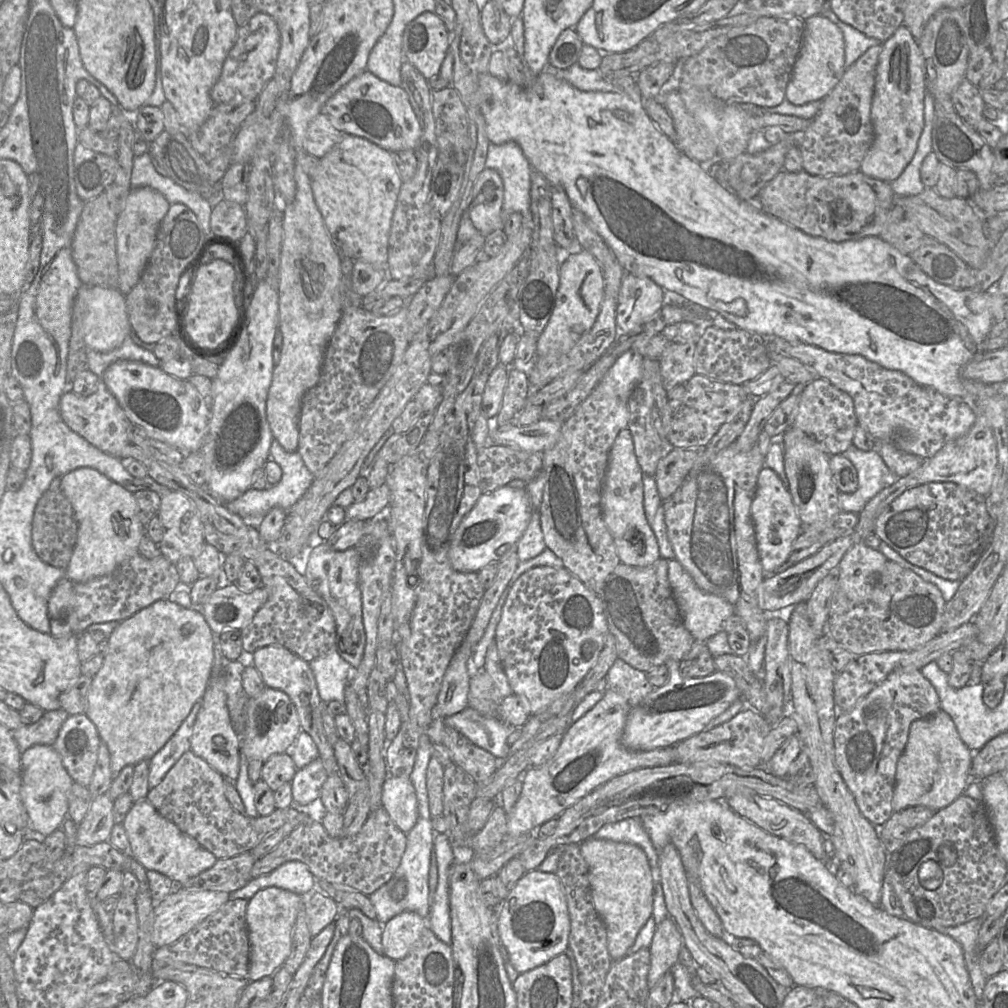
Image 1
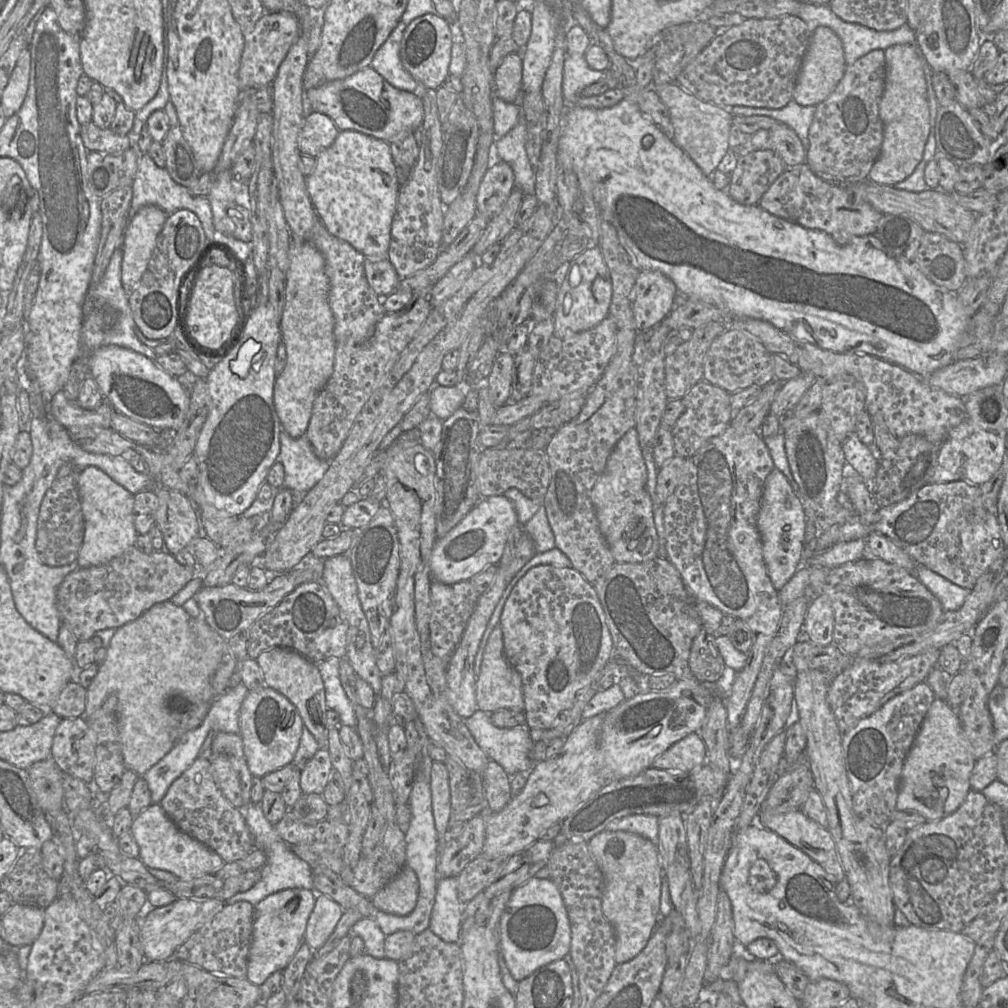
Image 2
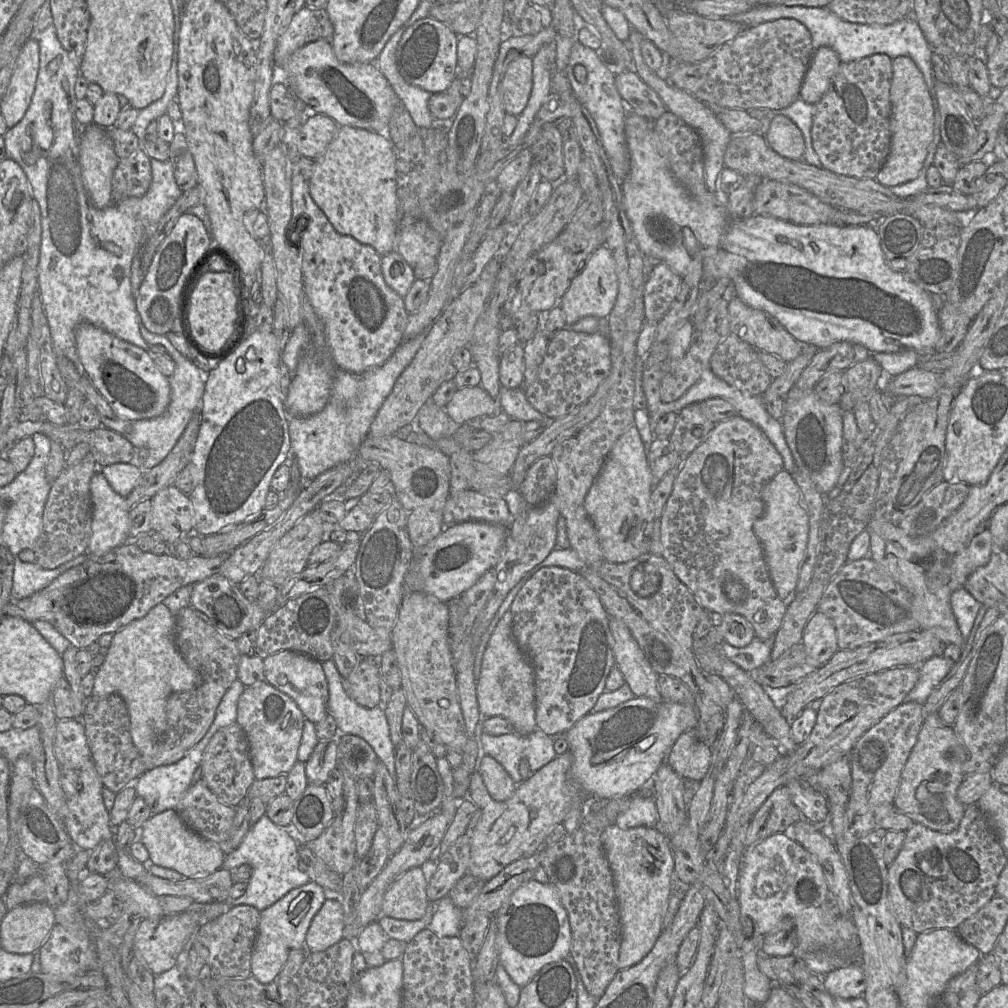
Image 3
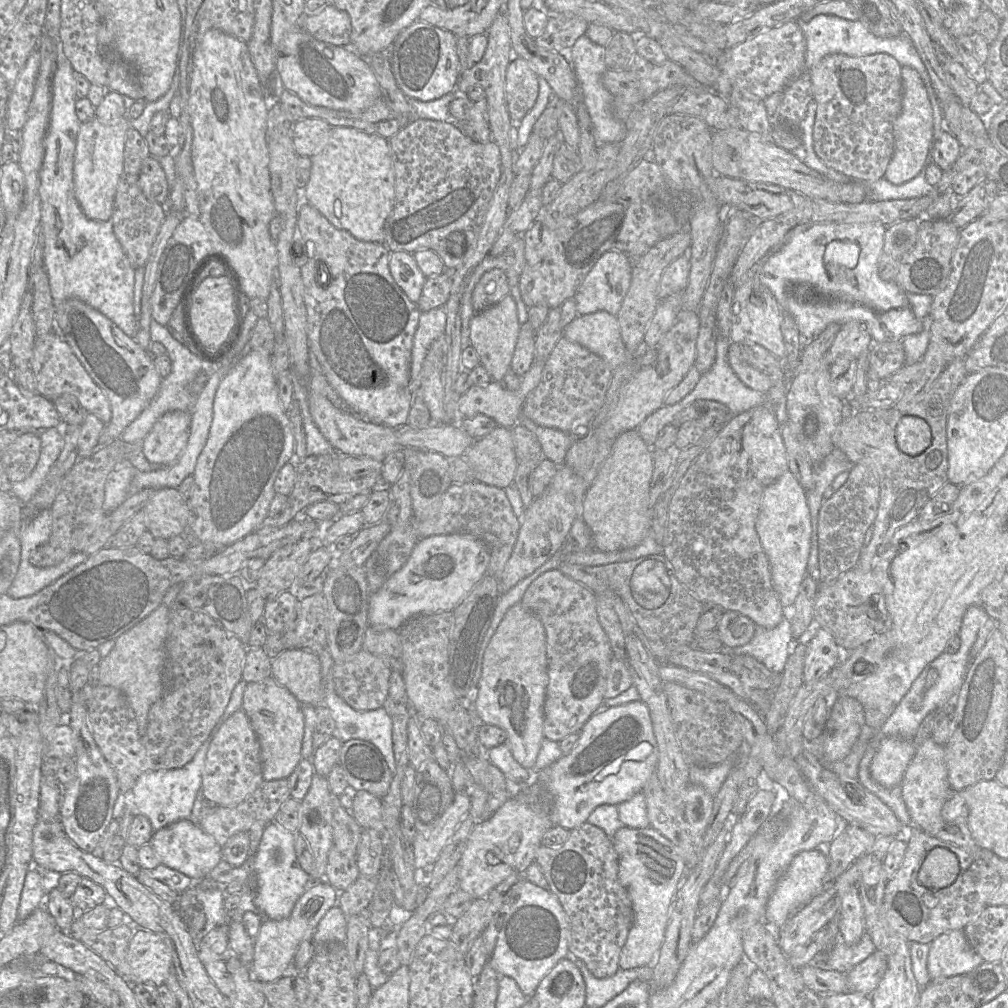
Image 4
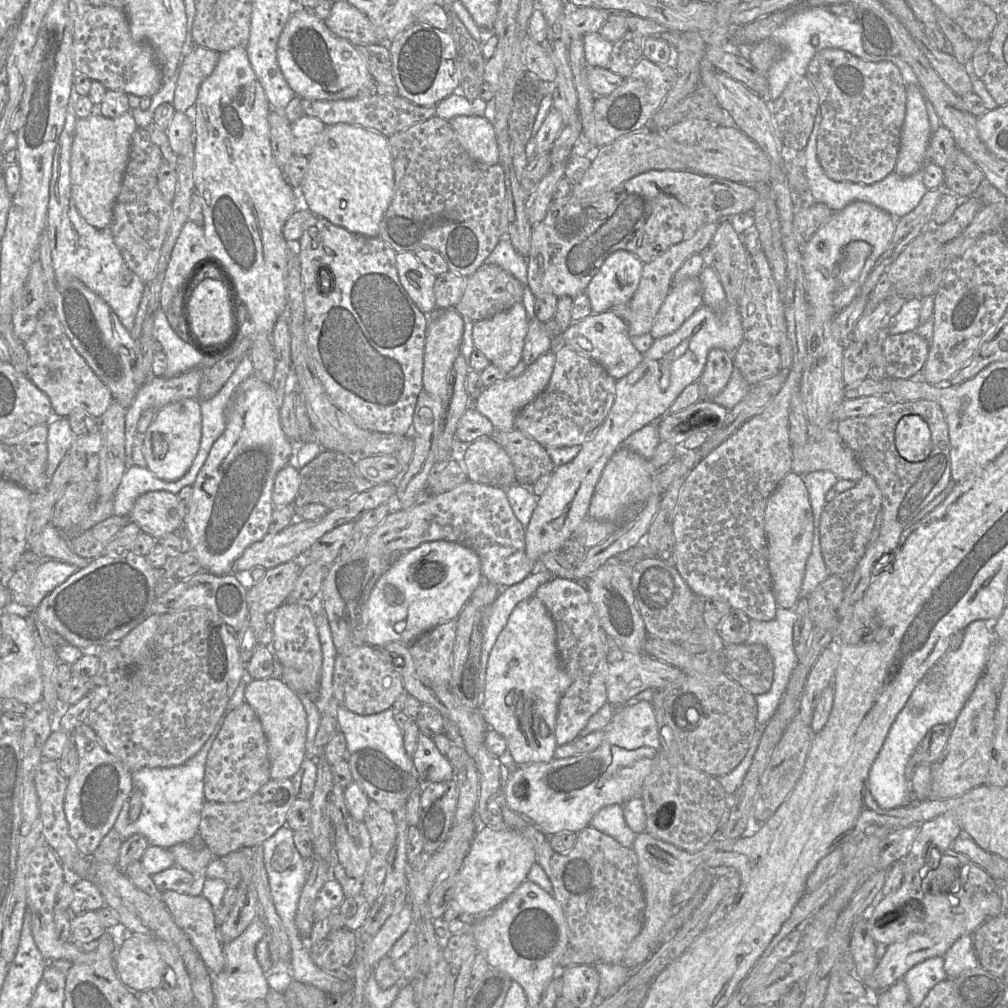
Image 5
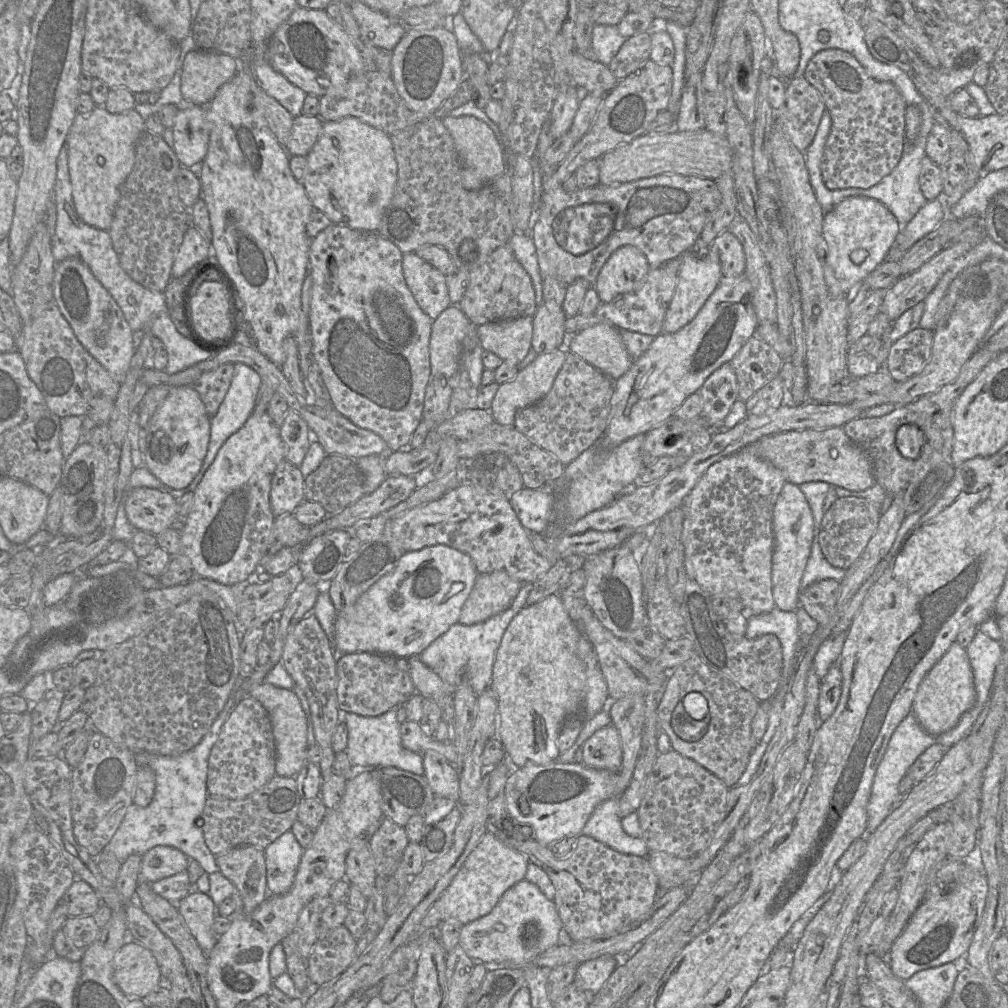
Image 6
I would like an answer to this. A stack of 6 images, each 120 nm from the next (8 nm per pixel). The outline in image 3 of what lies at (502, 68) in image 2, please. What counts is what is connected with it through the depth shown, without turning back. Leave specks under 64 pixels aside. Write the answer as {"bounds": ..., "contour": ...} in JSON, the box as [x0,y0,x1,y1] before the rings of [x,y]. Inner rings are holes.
{"bounds":[501,56,532,117],"contour":[[[522,56],[511,61],[501,81],[505,113],[518,117],[528,103],[532,87],[532,57]]]}

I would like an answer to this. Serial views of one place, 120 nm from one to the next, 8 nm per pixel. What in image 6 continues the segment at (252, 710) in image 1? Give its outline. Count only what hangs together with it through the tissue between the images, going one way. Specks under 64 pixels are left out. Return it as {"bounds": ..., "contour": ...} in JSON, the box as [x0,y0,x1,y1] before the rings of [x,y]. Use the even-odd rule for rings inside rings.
{"bounds":[249,682,307,777],"contour":[[[262,682],[249,691],[269,714],[275,740],[275,774],[283,777],[296,777],[306,762],[307,723],[300,701],[292,689],[284,689]]]}

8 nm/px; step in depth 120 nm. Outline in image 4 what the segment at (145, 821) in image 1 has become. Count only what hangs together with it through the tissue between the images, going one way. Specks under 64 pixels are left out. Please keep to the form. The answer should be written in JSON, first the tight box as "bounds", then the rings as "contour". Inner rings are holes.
{"bounds":[150,819,222,881],"contour":[[[190,819],[179,820],[155,831],[150,844],[162,864],[187,875],[194,881],[207,877],[222,860],[222,847],[211,835],[203,831],[199,824],[194,824]]]}

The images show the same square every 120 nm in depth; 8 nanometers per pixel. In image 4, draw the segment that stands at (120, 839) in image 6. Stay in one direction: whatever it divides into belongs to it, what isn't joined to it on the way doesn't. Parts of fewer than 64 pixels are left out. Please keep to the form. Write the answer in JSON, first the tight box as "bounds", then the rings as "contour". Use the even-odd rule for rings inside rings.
{"bounds":[113,680,248,832],"contour":[[[240,680],[236,684],[223,715],[218,720],[209,737],[187,764],[177,769],[146,772],[138,778],[129,793],[119,793],[113,807],[114,819],[120,819],[123,816],[128,810],[128,802],[130,800],[132,803],[132,810],[134,810],[133,814],[146,816],[149,819],[154,832],[179,820],[189,819],[191,817],[194,801],[201,790],[202,774],[208,748],[224,722],[233,713],[242,709],[243,694],[247,684],[248,683],[244,680]]]}

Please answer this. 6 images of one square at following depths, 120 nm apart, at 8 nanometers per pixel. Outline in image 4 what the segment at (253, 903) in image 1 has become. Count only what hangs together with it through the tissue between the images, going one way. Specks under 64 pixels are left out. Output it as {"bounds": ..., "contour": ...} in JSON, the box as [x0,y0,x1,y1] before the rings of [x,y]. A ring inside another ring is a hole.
{"bounds":[250,880,339,982],"contour":[[[326,880],[311,881],[297,900],[290,916],[282,920],[263,919],[254,944],[254,957],[250,970],[261,982],[276,981],[293,969],[293,959],[300,943],[312,937],[319,921],[338,902],[339,892]]]}

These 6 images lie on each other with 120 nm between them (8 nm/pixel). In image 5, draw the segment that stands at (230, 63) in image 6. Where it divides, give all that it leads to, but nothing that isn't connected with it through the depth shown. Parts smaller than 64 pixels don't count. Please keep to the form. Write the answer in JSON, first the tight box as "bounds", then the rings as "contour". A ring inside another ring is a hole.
{"bounds":[172,46,219,113],"contour":[[[195,46],[184,58],[172,103],[176,111],[186,113],[193,109],[200,85],[213,72],[219,54],[216,51]]]}

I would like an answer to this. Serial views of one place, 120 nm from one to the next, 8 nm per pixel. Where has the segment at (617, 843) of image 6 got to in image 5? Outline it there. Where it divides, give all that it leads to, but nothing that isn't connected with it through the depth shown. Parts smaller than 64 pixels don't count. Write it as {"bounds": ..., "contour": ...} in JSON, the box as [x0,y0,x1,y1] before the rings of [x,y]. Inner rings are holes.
{"bounds":[589,805,637,848],"contour":[[[608,805],[594,814],[589,826],[611,836],[626,848],[632,848],[637,834],[625,823],[623,805]]]}

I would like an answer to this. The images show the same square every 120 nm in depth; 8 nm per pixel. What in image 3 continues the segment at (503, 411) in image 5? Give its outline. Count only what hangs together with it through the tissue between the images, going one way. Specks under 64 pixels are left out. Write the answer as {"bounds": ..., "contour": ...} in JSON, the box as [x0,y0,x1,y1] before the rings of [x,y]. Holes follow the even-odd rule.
{"bounds":[444,386,502,425],"contour":[[[481,386],[459,388],[444,410],[458,425],[502,411],[499,401],[493,399]]]}

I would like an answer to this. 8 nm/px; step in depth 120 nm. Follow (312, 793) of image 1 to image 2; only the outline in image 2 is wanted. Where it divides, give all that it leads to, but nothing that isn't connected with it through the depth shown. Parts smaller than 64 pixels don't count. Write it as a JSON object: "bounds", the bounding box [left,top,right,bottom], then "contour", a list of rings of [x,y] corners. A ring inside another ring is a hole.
{"bounds":[300,747,333,794],"contour":[[[320,747],[301,770],[300,788],[303,794],[322,794],[327,785],[333,766],[326,747]]]}

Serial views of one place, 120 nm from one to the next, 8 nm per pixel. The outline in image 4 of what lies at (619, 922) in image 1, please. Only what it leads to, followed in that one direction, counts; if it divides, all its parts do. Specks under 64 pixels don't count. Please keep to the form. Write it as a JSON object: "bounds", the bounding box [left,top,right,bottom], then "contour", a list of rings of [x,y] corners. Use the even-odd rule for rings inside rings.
{"bounds":[612,826,686,969],"contour":[[[622,826],[612,838],[618,855],[618,879],[628,892],[634,920],[620,952],[620,969],[634,969],[651,964],[657,957],[664,935],[672,901],[683,878],[686,865],[675,846],[657,830]]]}

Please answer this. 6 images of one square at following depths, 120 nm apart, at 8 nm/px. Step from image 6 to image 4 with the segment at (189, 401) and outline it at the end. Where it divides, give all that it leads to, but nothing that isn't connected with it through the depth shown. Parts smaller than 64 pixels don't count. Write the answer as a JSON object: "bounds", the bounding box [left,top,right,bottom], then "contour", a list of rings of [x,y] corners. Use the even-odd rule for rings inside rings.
{"bounds":[141,411,191,466],"contour":[[[170,411],[161,416],[141,442],[143,454],[154,466],[174,463],[187,446],[191,412]]]}

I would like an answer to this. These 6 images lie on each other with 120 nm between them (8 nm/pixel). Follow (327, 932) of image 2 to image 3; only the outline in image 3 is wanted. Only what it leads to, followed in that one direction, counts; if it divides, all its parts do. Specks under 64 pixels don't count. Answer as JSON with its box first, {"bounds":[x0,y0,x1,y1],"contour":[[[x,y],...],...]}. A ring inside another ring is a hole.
{"bounds":[304,897,344,953],"contour":[[[339,897],[326,898],[313,917],[306,934],[304,948],[308,953],[324,951],[344,937],[344,911]]]}

